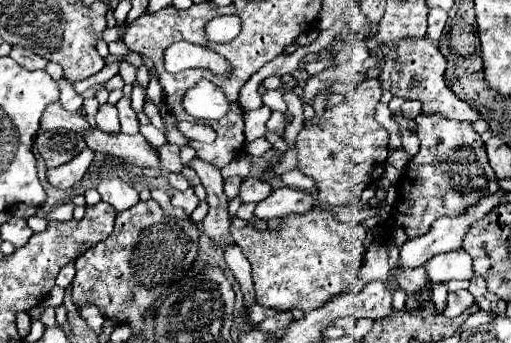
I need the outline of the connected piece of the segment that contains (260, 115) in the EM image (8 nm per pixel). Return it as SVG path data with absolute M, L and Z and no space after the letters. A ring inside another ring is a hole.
M266 105L261 106L259 109L244 113L245 144L264 136L267 130L266 122L270 116L271 110Z

